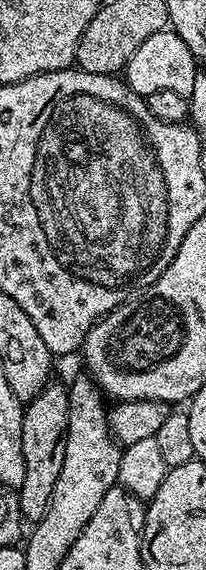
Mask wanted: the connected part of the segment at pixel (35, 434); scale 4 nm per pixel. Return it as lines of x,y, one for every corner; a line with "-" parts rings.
50,382
35,396
33,400
24,404
24,417
22,418
22,458
26,462
26,479
18,490
20,498
20,515
25,521
35,522
41,520
50,506
50,494
54,494
54,482
58,482
58,474
62,470
62,458
66,454
66,430
70,418
68,405
68,389
62,383

